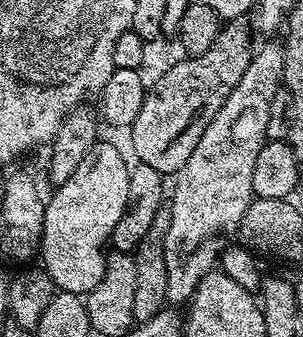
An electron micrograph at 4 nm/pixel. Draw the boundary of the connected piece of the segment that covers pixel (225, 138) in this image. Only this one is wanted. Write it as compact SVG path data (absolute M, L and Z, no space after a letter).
M275 42L275 44L267 44L263 49L256 51L249 62L249 70L245 70L245 74L241 74L241 82L237 82L237 86L233 86L233 94L229 94L229 98L225 98L225 106L221 106L221 110L217 110L217 114L213 118L213 122L209 122L209 126L205 126L205 134L201 134L201 138L197 142L197 146L193 146L193 154L189 154L189 162L185 162L185 166L174 177L175 193L170 193L169 207L171 210L171 225L169 226L169 234L165 234L165 278L167 279L167 304L171 306L179 306L175 304L186 305L194 296L197 286L201 282L201 278L205 278L207 272L212 271L216 267L217 261L222 257L224 248L228 247L229 241L238 233L239 224L242 222L243 216L246 214L247 207L253 201L255 191L253 190L253 165L257 162L257 154L261 154L264 144L267 143L268 137L266 127L269 124L270 106L273 103L273 96L281 89L283 82L283 45Z

